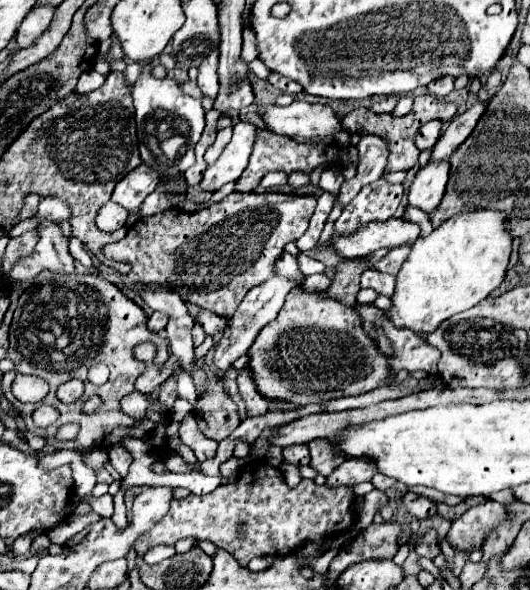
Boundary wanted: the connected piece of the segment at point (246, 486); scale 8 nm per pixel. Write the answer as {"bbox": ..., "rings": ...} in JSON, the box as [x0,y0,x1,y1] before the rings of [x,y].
{"bbox":[134,461,354,567],"rings":[[[252,461],[232,485],[220,485],[208,495],[174,499],[170,511],[136,539],[134,549],[144,555],[154,545],[174,545],[178,539],[196,537],[226,549],[242,567],[248,567],[252,557],[284,557],[294,553],[304,541],[350,529],[354,525],[352,505],[352,487],[330,489],[316,485],[312,479],[302,479],[294,489],[288,489],[282,471],[266,461]]]}

